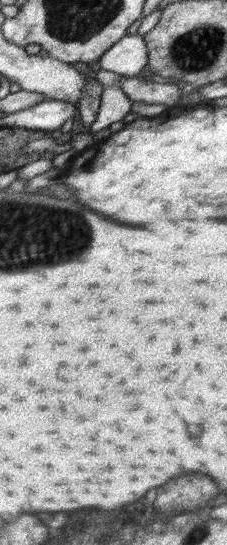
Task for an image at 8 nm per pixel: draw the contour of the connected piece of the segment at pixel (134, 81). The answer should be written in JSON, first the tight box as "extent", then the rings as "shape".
{"extent":[117,75,182,106],"shape":[[[122,75],[117,85],[123,92],[135,102],[144,102],[152,106],[161,106],[165,103],[168,106],[177,105],[182,97],[181,89],[174,84],[157,84],[144,81],[139,76],[127,77]]]}

